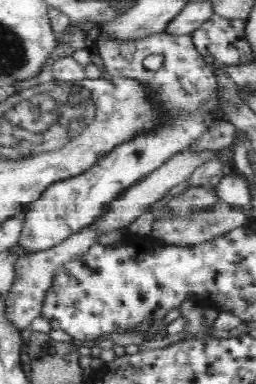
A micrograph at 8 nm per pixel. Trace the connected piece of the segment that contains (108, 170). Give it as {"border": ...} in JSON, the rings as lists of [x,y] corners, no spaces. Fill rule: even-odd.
{"border":[[[161,32],[129,43],[116,43],[114,39],[99,35],[94,57],[103,63],[105,77],[136,79],[150,87],[152,99],[161,105],[167,121],[155,131],[141,133],[107,154],[95,167],[53,183],[36,202],[25,210],[25,219],[19,238],[19,247],[27,252],[37,252],[59,245],[65,239],[83,230],[93,219],[99,218],[104,208],[121,196],[128,188],[161,167],[167,159],[189,148],[201,138],[216,120],[213,118],[216,76],[210,60],[203,57],[194,46],[190,35],[173,35]],[[155,53],[163,55],[162,66],[152,71],[143,66],[143,59]]]}

